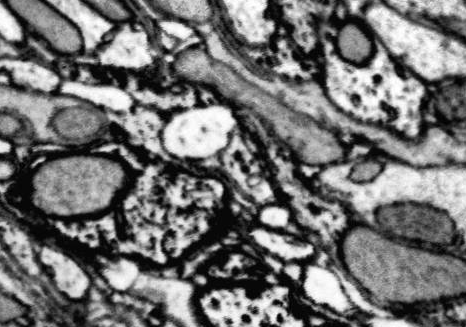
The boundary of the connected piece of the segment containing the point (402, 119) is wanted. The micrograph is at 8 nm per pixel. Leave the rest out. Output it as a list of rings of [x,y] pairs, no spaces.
[[[318,21],[318,37],[320,37],[320,53],[322,53],[322,85],[330,101],[352,115],[354,119],[386,125],[402,137],[416,139],[424,129],[422,107],[428,95],[426,83],[416,77],[412,71],[402,67],[396,59],[390,57],[386,47],[374,37],[374,53],[364,63],[352,63],[340,57],[335,40],[328,36],[332,33],[332,21]]]

